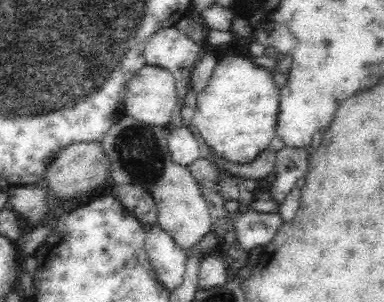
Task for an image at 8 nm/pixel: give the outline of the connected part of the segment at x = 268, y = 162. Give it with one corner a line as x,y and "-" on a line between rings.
188,123
186,128
192,131
192,134
198,140
200,145
200,157
213,161
216,165
219,165
223,169
226,169
230,174
234,174
236,177
244,178
248,180
264,180
274,171
276,165
276,153
277,151
268,146
254,161
248,163
232,163
222,159
208,147
208,144
202,139
200,133
196,131
193,123

